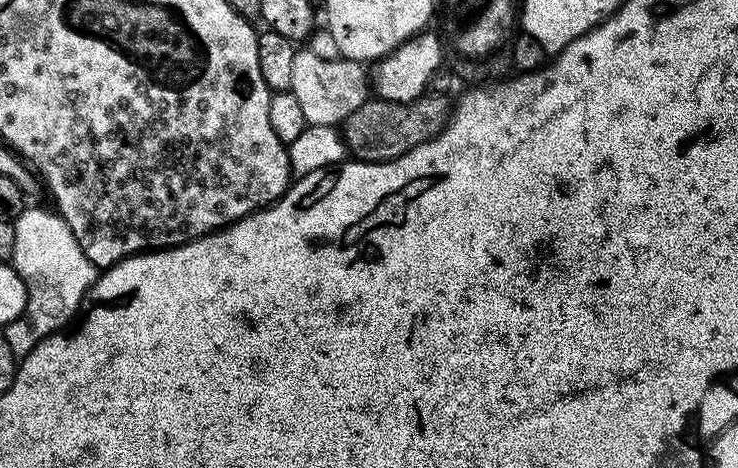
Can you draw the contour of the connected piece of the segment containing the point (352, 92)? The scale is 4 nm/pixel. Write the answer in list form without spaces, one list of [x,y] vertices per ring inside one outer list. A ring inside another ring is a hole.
[[[307,50],[294,54],[294,82],[291,91],[302,105],[305,125],[340,126],[370,96],[370,78],[363,63],[343,58],[327,61]]]

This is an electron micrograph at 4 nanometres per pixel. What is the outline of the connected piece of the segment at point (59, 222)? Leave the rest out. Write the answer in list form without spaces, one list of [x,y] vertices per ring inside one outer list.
[[[32,206],[25,207],[24,213],[14,221],[14,254],[10,263],[26,286],[28,301],[24,315],[3,325],[2,335],[12,353],[22,358],[30,354],[38,342],[61,331],[64,323],[76,311],[81,311],[96,282],[98,269],[86,258],[86,254],[82,254],[82,246],[78,246],[70,226],[66,226],[59,214]]]

